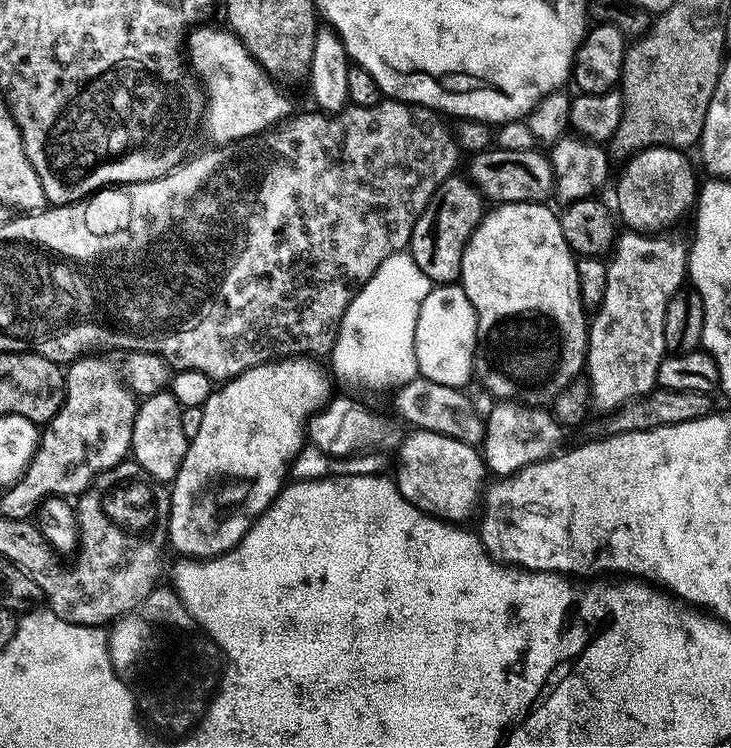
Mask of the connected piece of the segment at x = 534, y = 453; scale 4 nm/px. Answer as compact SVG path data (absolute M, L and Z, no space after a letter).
M496 402L484 420L482 455L484 466L493 477L503 478L520 472L526 466L547 460L561 451L565 429L551 411L515 402Z

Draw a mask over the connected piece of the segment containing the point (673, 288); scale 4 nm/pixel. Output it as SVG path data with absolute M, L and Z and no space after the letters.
M624 230L615 237L614 247L611 249L610 255L607 257L608 273L606 274L606 292L602 298L602 302L595 309L596 317L593 315L590 320L588 330L588 354L586 357L586 383L590 393L590 404L593 409L596 408L603 414L611 414L628 404L632 400L637 400L640 396L653 391L657 387L656 379L658 378L658 366L664 361L666 349L664 347L664 323L666 322L666 306L670 302L670 298L674 298L674 294L685 287L686 277L688 276L688 249L689 245L684 244L674 237L668 236L672 234L649 234L647 232L634 232Z

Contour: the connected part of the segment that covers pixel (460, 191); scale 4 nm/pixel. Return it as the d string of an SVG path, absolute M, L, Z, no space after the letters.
M463 175L447 176L442 186L438 186L426 210L422 210L408 243L410 255L414 262L418 262L418 270L422 270L422 274L426 274L426 278L430 278L433 285L455 284L459 281L466 242L470 242L470 234L474 234L485 211L485 197L481 196L475 184Z

